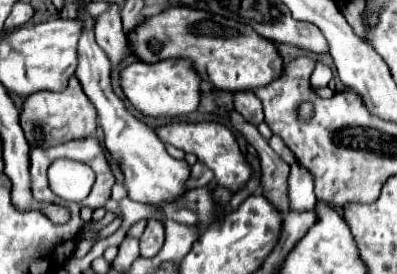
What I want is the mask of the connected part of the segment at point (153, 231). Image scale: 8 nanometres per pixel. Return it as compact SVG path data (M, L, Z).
M149 220L145 232L139 238L139 242L141 242L141 256L143 258L155 256L161 250L163 242L165 242L165 226L163 226L163 222L161 220Z

